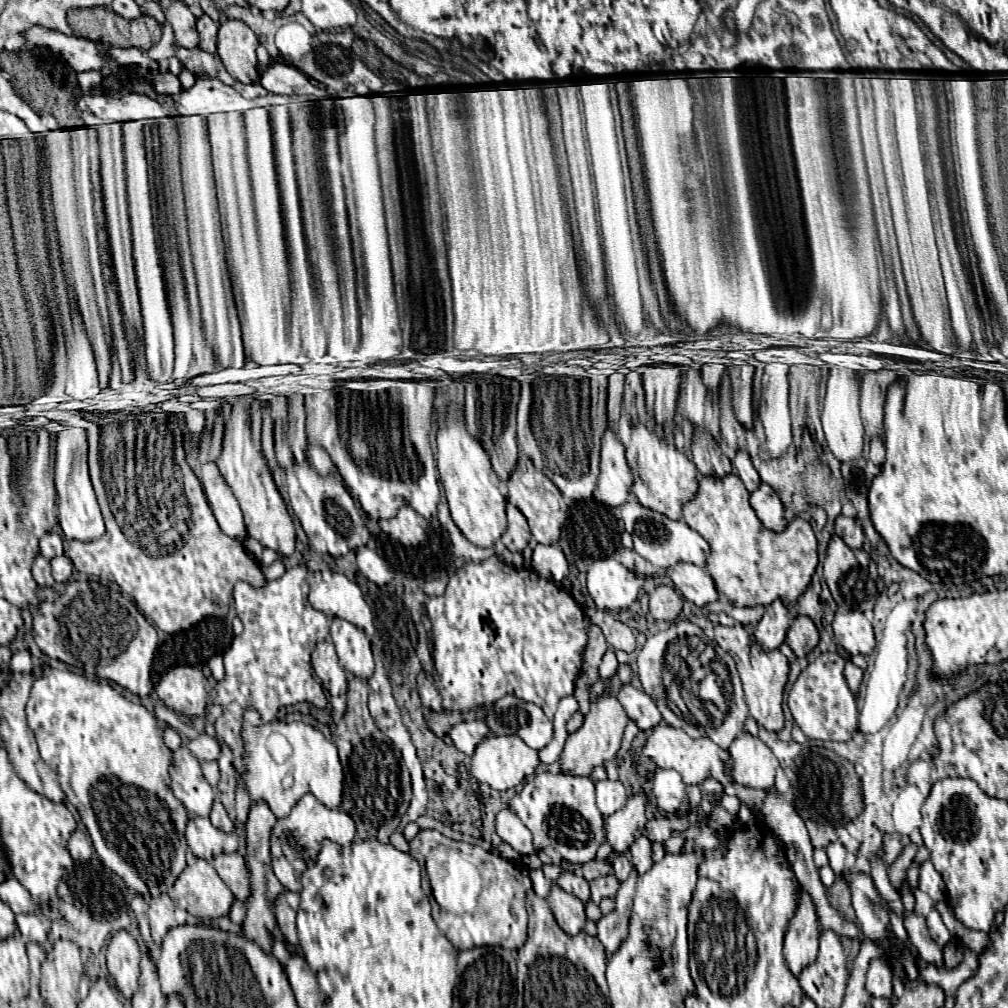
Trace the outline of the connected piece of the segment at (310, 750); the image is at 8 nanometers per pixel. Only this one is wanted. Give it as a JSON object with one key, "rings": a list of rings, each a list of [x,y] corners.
{"rings":[[[251,710],[245,712],[245,726],[241,732],[245,750],[243,750],[241,762],[237,764],[237,772],[247,782],[251,798],[265,800],[277,818],[283,818],[285,814],[289,814],[289,810],[297,804],[297,800],[305,796],[307,792],[311,792],[325,806],[339,808],[341,796],[343,796],[343,768],[337,756],[337,746],[331,740],[327,740],[317,728],[307,726],[303,722],[279,724],[277,732],[289,740],[293,754],[285,762],[275,762],[273,756],[269,756],[267,746],[263,742],[267,738],[259,738],[263,732],[265,734],[269,732],[267,724],[259,722],[257,726],[251,726],[249,714]]]}

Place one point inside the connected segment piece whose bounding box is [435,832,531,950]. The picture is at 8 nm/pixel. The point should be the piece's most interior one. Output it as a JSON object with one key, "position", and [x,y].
{"position":[502,921]}

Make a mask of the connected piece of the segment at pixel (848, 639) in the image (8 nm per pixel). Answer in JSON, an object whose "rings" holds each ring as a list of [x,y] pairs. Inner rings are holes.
{"rings":[[[837,612],[833,618],[833,634],[837,644],[849,654],[869,656],[875,648],[873,628],[863,612]]]}

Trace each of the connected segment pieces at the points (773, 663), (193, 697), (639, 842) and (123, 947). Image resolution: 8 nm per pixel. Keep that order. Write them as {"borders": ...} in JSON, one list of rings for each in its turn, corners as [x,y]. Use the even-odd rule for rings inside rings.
{"borders":[[[[717,626],[715,628],[715,642],[733,656],[737,672],[743,682],[745,690],[745,702],[749,708],[749,714],[755,718],[759,726],[771,732],[779,732],[783,728],[783,710],[781,710],[781,700],[783,700],[783,688],[787,684],[787,674],[789,674],[789,664],[787,658],[779,650],[771,650],[769,654],[761,654],[757,646],[753,646],[753,634],[747,632],[743,626]]],[[[195,666],[171,668],[155,686],[155,694],[167,708],[177,714],[185,714],[189,718],[205,716],[205,676]]],[[[639,836],[633,846],[631,846],[631,854],[633,854],[633,864],[637,868],[639,874],[645,874],[651,868],[651,842],[647,840],[647,836]]],[[[125,930],[115,932],[109,940],[105,958],[107,958],[107,970],[113,976],[117,990],[125,1000],[129,1000],[139,988],[137,978],[139,978],[141,952],[137,940]]]]}

